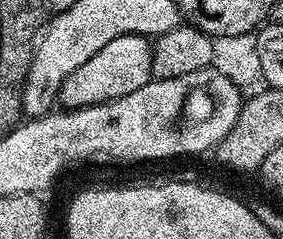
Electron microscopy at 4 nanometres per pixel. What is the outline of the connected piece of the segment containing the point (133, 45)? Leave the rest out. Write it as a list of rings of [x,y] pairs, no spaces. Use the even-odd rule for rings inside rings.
[[[128,34],[103,44],[87,64],[79,64],[67,80],[63,80],[57,102],[66,111],[83,109],[85,106],[99,105],[102,102],[115,101],[141,88],[153,78],[153,47],[150,39],[144,34]]]

